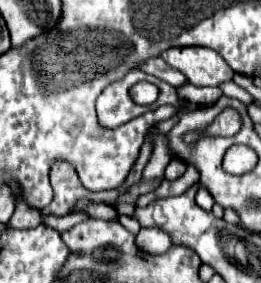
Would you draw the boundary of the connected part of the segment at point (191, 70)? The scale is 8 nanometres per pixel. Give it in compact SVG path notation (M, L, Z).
M178 47L160 55L170 67L182 71L196 87L220 85L232 81L232 69L228 63L208 47Z

